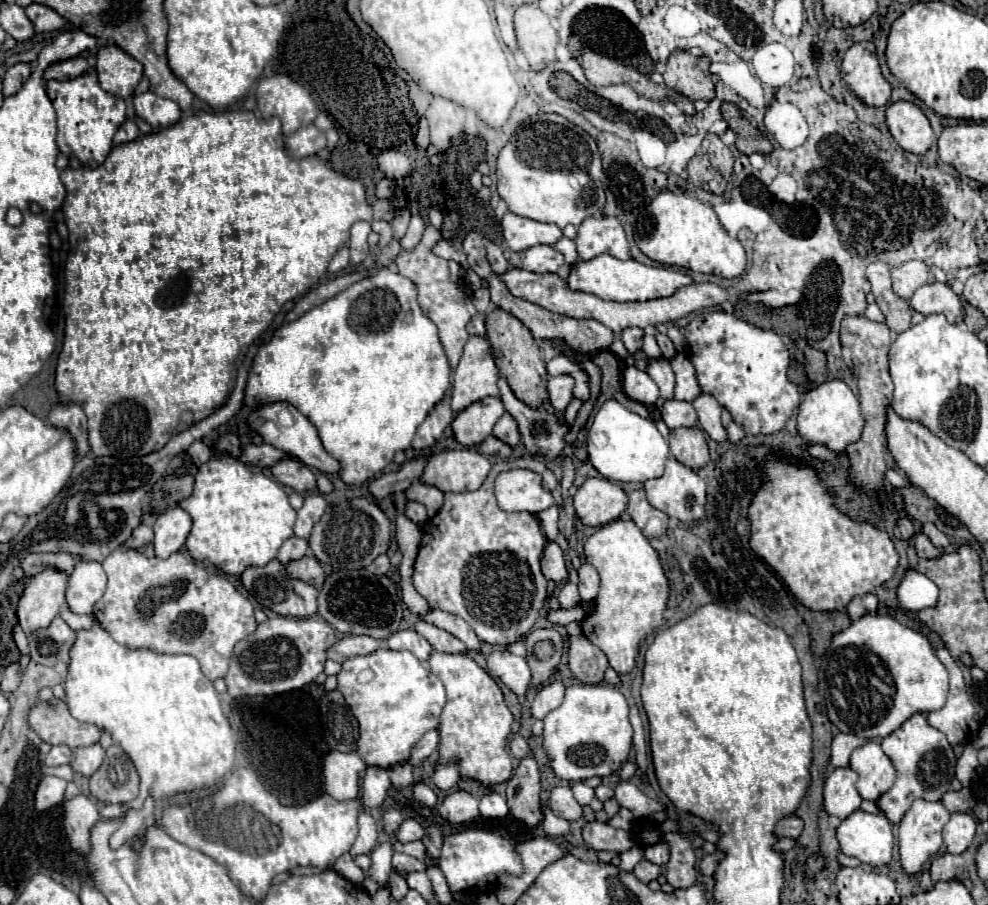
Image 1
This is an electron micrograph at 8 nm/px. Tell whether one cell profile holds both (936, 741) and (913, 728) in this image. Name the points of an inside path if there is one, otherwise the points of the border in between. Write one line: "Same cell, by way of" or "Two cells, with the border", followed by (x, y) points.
Same cell, by way of (925, 737)

